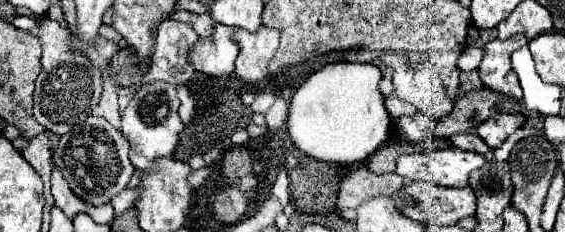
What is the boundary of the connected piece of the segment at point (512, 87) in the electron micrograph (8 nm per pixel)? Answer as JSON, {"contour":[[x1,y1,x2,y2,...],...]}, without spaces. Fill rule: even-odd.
{"contour":[[524,34,512,36,508,40,492,40,486,44,486,56,478,68,480,78,486,88,506,94,510,98,522,100,522,86,518,82,516,72,510,66,510,54,512,50,528,44,528,38]]}

